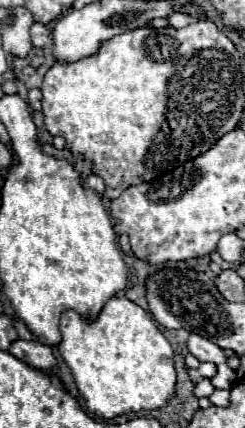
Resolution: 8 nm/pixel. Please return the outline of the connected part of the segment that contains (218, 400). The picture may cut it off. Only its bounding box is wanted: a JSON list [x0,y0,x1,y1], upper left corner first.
[209,389,229,407]

